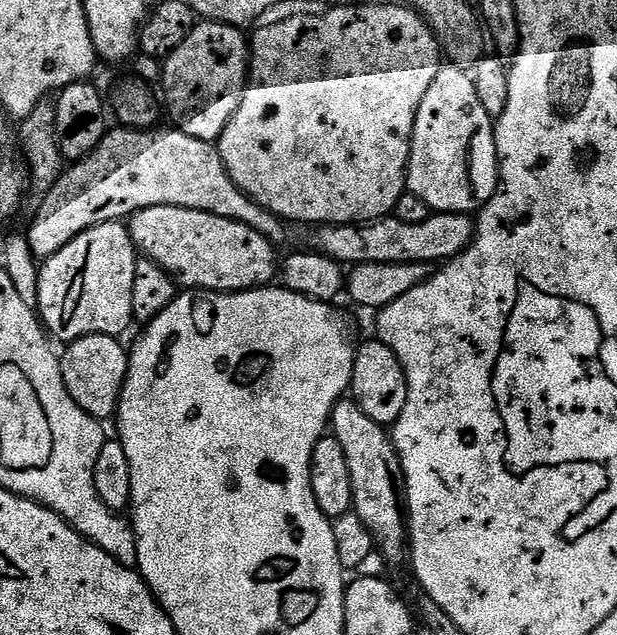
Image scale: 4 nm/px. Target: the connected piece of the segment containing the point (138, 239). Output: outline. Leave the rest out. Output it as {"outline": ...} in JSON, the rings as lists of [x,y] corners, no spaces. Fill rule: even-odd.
{"outline":[[[155,206],[133,214],[130,229],[137,251],[154,260],[184,290],[239,292],[259,290],[277,281],[277,247],[262,232],[238,220],[201,210]]]}

